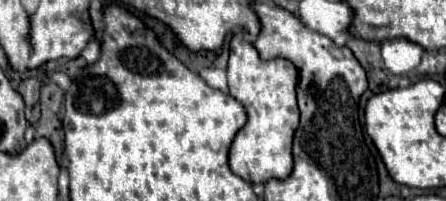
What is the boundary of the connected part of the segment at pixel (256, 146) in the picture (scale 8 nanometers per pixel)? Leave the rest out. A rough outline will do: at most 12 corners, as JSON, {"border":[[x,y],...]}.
{"border":[[240,34],[230,94],[248,120],[230,168],[248,184],[292,172],[298,70]]}

